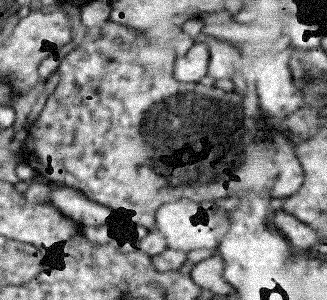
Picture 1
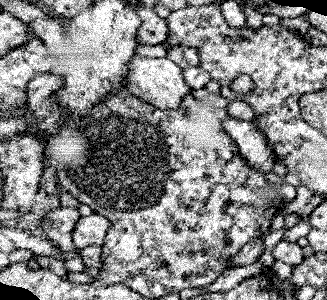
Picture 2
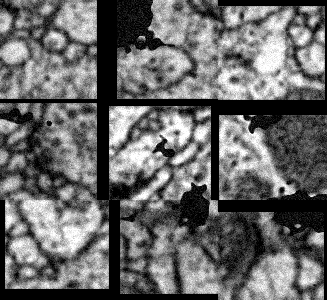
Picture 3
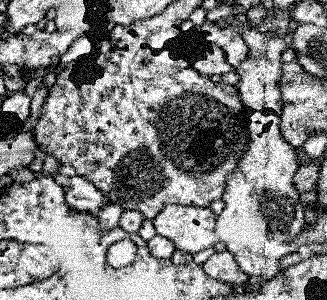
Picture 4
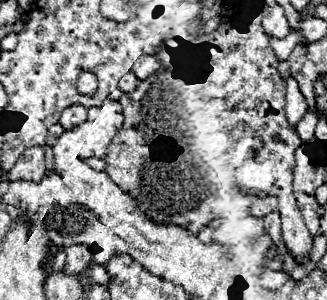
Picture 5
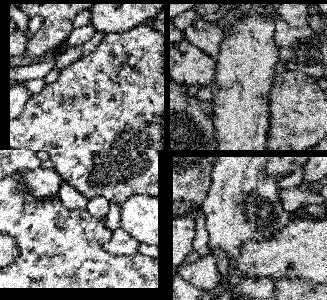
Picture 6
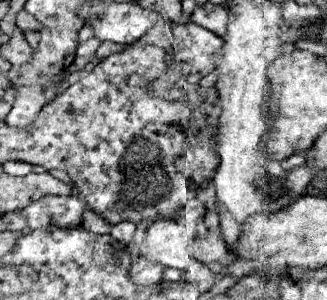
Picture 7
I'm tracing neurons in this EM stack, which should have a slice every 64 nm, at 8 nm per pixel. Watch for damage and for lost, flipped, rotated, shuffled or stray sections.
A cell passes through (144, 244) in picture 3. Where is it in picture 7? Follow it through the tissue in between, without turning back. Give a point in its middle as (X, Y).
(211, 17)

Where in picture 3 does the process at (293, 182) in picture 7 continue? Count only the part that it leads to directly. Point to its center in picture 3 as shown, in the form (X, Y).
(311, 274)

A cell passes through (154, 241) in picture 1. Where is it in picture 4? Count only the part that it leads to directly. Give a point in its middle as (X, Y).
(162, 248)

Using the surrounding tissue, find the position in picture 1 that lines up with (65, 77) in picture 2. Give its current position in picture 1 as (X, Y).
(271, 198)

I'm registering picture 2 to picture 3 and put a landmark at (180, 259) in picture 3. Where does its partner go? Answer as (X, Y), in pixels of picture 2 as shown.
(30, 189)

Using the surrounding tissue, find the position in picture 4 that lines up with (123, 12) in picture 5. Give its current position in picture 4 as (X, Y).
(41, 255)

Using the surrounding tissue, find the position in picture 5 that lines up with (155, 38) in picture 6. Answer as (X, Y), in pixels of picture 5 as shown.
(271, 183)

